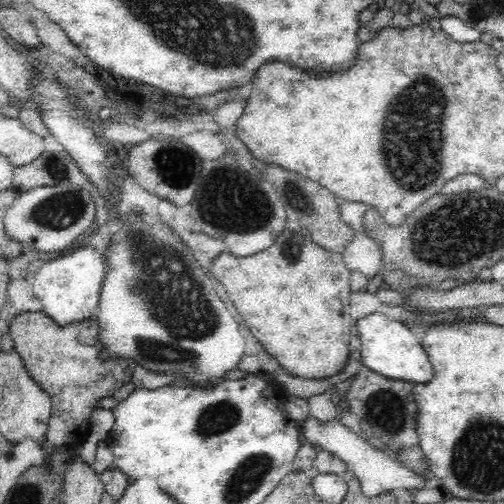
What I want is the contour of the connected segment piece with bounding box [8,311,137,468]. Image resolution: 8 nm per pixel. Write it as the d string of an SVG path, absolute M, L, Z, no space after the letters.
M43 311L14 315L14 320L9 324L8 333L13 340L15 352L22 358L34 382L44 390L52 403L45 441L40 444L48 468L54 449L84 438L89 429L90 414L96 410L98 402L106 396L112 396L116 390L130 382L137 366L130 359L102 361L98 327L94 316L82 322L58 326Z

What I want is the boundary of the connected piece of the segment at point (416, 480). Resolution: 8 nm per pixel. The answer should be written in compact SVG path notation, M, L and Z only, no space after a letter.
M311 416L306 418L301 421L301 436L302 441L306 440L316 445L318 450L327 450L337 456L347 468L346 476L354 475L360 481L361 491L368 498L374 498L382 492L400 493L404 490L415 495L420 488L433 484L426 480L424 475L420 475L414 469L400 463L400 459L390 457L386 451L371 445L364 436L337 417L326 423L320 423L318 419Z

